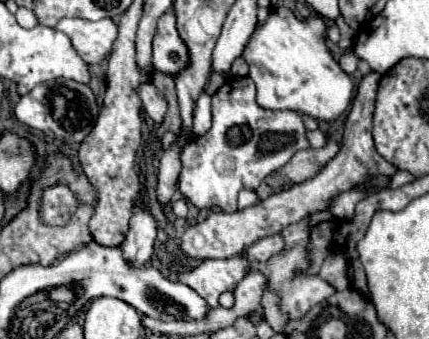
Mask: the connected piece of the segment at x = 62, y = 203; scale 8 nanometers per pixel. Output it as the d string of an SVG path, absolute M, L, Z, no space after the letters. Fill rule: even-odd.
M66 186L46 188L42 198L40 218L50 226L62 226L68 222L74 206L76 206L76 196Z

